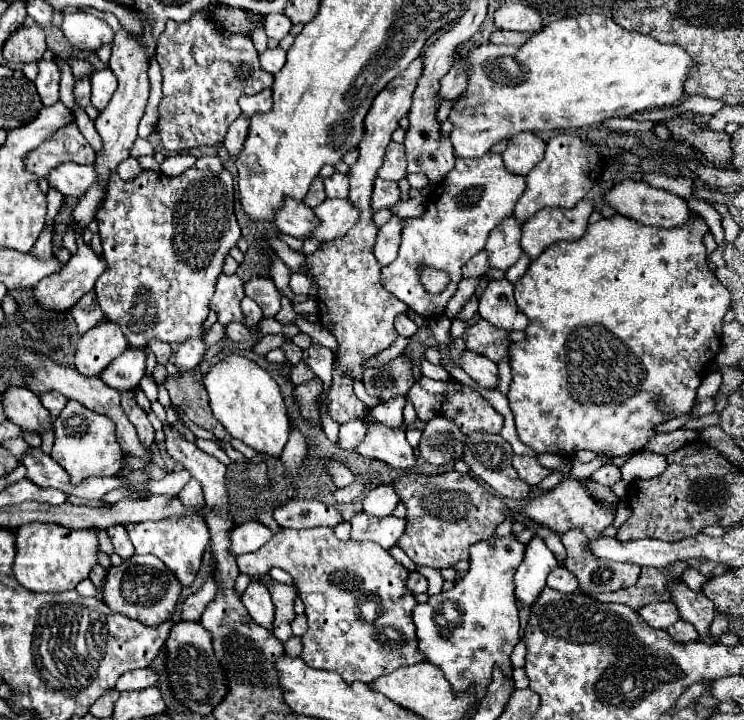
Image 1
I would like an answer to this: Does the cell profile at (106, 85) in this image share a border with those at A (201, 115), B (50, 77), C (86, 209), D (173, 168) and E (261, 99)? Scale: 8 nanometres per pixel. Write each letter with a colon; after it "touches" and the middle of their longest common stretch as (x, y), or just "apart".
A: apart
B: apart
C: touches (115, 89)
D: apart
E: apart

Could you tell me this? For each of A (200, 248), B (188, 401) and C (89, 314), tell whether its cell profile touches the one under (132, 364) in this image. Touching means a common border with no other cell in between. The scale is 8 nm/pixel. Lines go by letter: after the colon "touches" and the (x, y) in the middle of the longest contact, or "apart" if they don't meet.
A: touches (139, 346)
B: apart
C: apart

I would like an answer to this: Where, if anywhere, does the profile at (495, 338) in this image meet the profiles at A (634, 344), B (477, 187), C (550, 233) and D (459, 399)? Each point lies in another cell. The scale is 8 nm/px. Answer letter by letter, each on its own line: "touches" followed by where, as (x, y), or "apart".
A: touches (508, 350)
B: apart
C: apart
D: apart

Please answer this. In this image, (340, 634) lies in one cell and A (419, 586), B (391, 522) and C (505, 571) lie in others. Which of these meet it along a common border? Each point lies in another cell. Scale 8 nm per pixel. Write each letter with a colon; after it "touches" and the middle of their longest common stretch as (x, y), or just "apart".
A: touches (407, 585)
B: touches (371, 542)
C: touches (416, 634)

